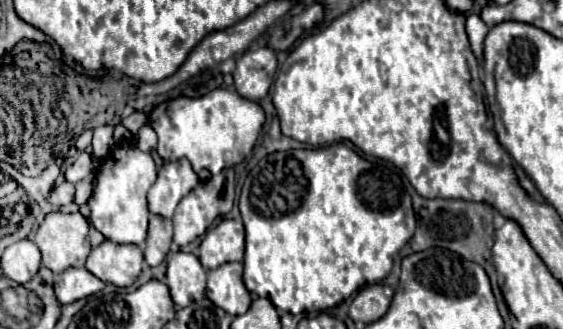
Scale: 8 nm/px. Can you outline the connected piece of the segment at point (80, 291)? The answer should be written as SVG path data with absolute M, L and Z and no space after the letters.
M70 268L56 276L54 294L60 304L70 304L86 298L104 288L104 282L90 274L86 268Z

